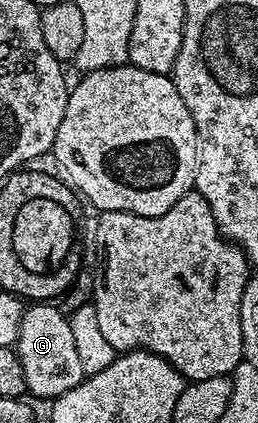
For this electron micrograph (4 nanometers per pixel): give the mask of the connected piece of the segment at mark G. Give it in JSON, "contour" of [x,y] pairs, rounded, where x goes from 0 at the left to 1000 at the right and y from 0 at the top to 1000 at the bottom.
{"contour":[[[132,714],[105,726],[93,752],[78,761],[78,799],[62,816],[62,830],[78,846],[78,865],[93,865],[93,903],[101,927],[112,934],[151,936],[174,950],[205,948],[244,936],[264,922],[279,922],[326,896],[326,882],[310,865],[310,844],[295,837],[295,816],[279,801],[279,771],[260,740],[209,714]]]}

